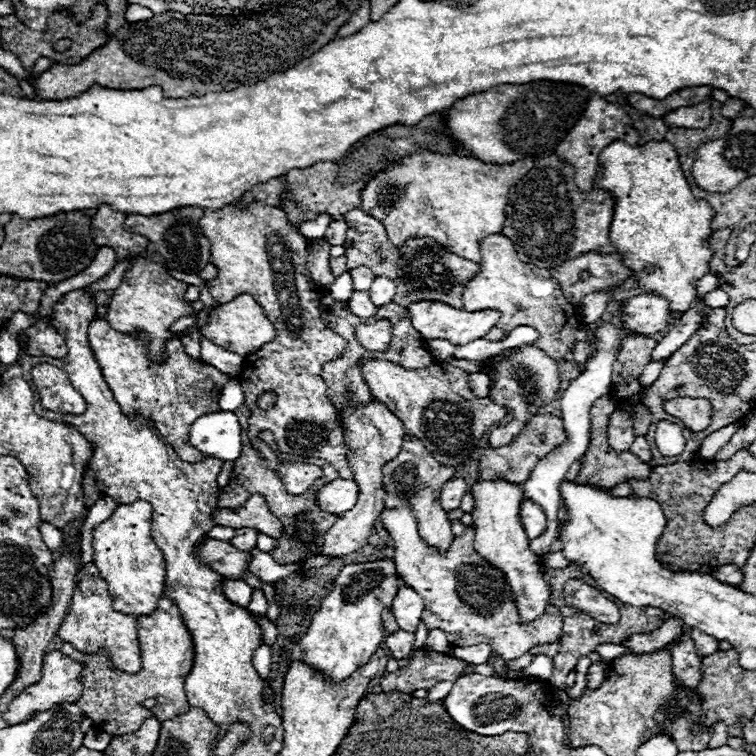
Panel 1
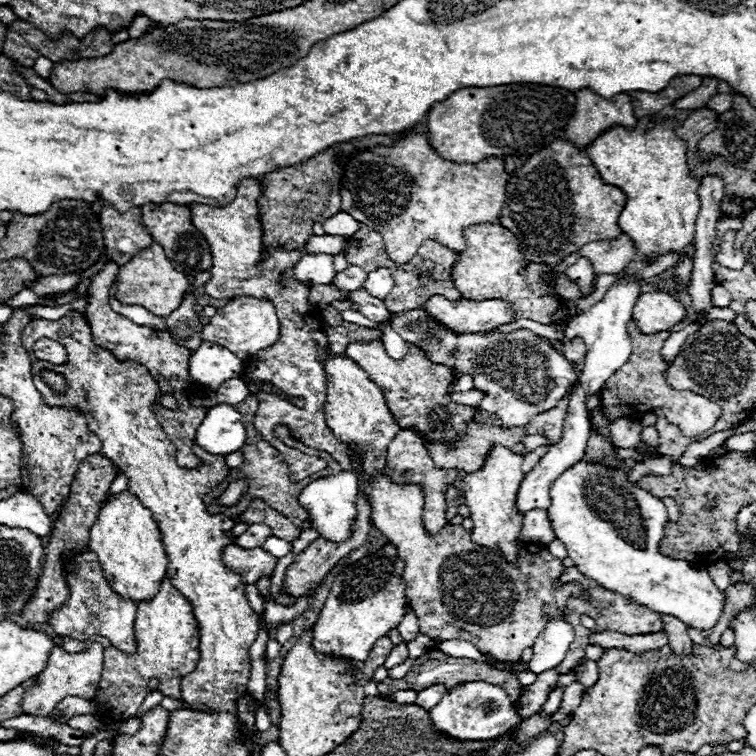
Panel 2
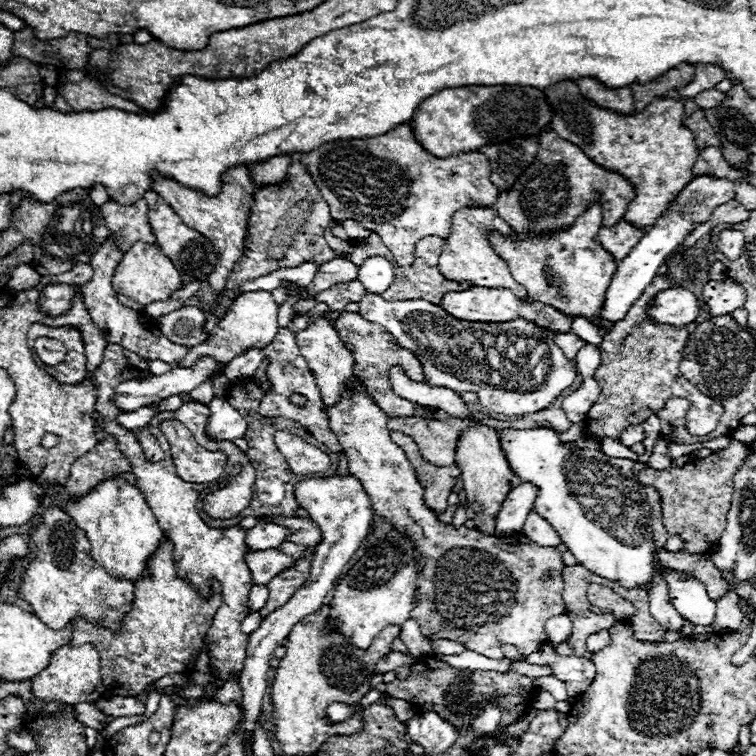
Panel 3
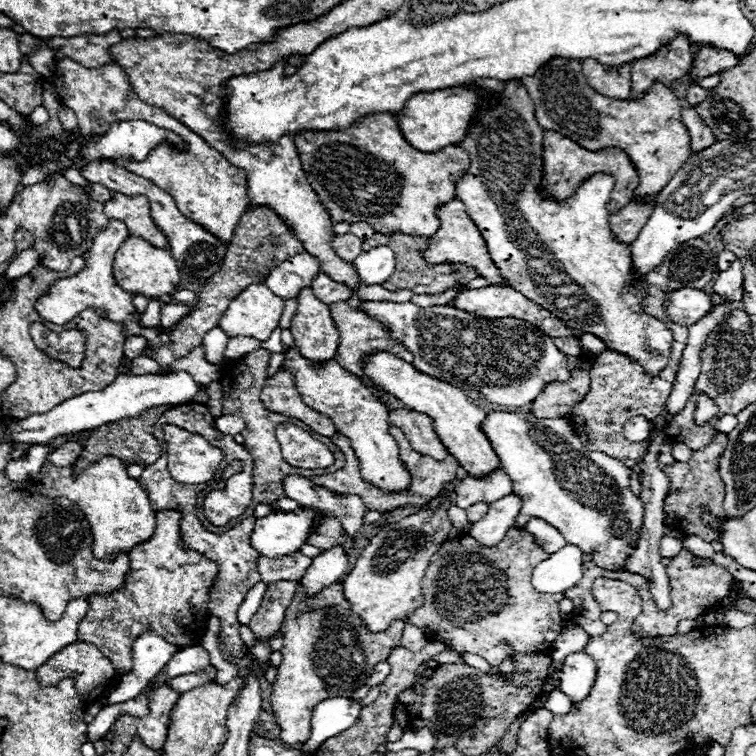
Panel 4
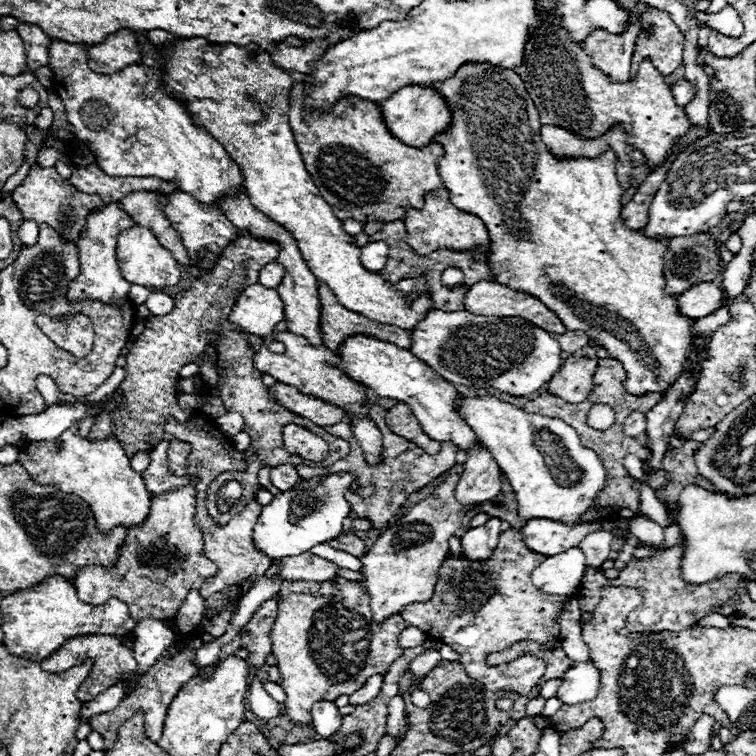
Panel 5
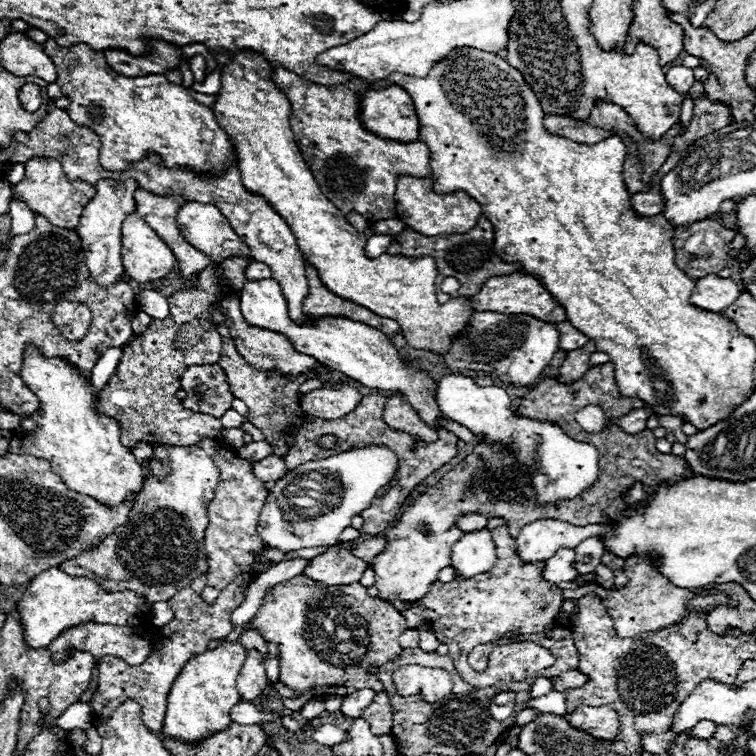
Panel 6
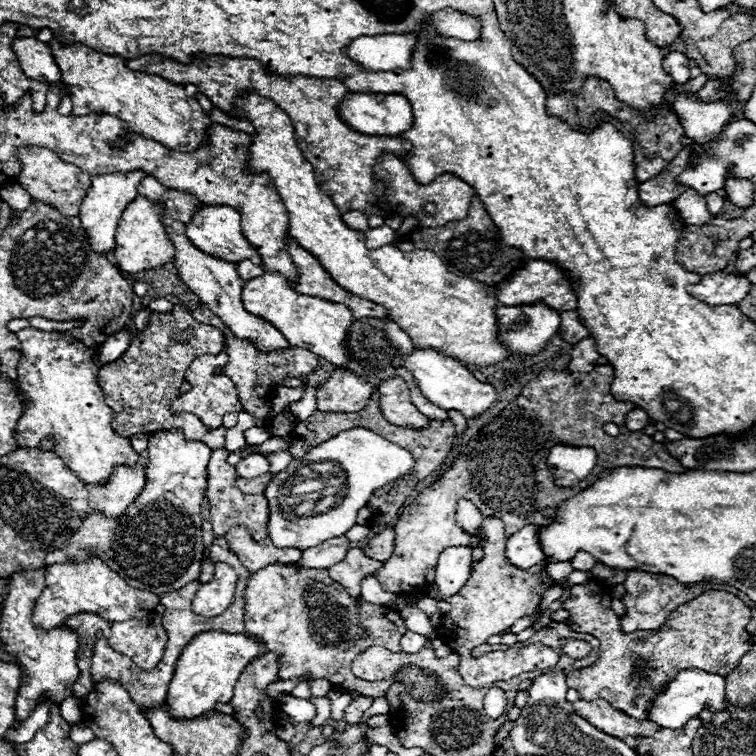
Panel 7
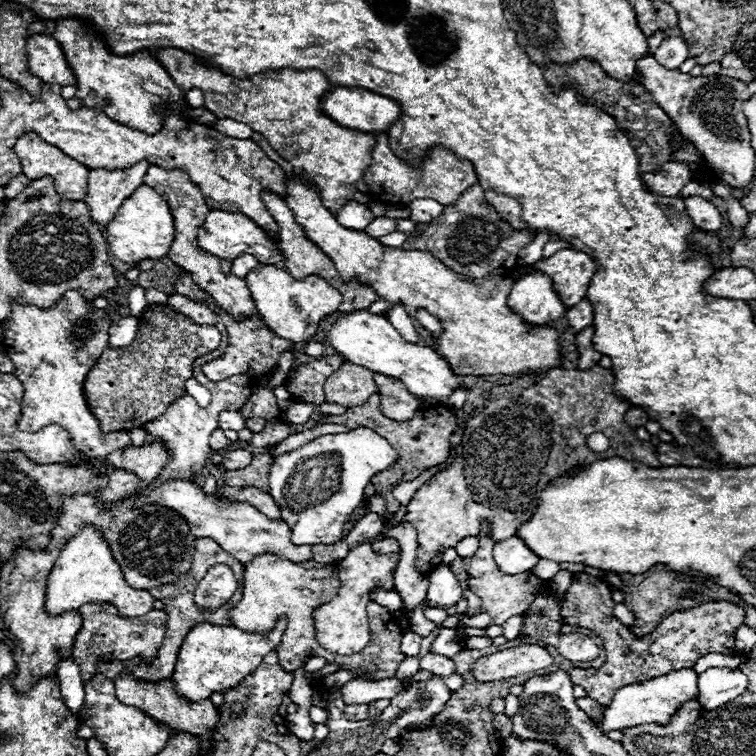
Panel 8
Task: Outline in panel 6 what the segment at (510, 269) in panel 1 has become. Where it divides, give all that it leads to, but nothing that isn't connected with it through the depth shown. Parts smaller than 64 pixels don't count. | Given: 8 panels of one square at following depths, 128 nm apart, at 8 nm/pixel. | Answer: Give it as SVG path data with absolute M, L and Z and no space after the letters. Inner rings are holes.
M400 176L398 188L396 188L396 212L398 212L398 218L404 224L408 224L414 232L420 232L422 236L440 236L440 234L470 232L478 224L482 208L480 204L476 204L476 200L472 200L464 192L436 194L432 190L430 180Z

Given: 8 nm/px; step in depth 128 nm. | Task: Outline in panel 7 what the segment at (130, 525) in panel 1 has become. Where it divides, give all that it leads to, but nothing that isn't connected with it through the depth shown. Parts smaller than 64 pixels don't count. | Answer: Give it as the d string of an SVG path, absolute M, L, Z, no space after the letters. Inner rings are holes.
M24 328L24 330L16 332L16 334L18 334L18 340L20 340L20 344L22 344L22 356L20 356L20 362L18 362L18 382L20 382L20 386L22 386L24 396L30 400L30 406L24 408L24 414L20 416L18 426L16 426L16 442L18 442L18 448L34 448L34 450L38 450L38 448L40 448L40 442L42 442L44 438L52 438L52 440L54 440L52 452L54 452L56 456L60 456L60 458L64 460L64 464L68 464L68 468L72 468L72 472L76 472L76 476L80 476L80 480L84 480L86 484L106 484L106 482L110 480L110 476L112 476L112 472L114 472L116 466L132 466L132 468L134 468L134 466L138 464L138 454L132 450L130 440L128 438L120 438L120 436L114 432L114 428L110 426L114 412L112 412L112 408L106 406L106 402L104 402L104 392L102 392L102 388L98 386L98 370L100 370L98 354L96 354L94 350L86 350L82 344L70 344L62 332L44 332L44 330L36 330L36 328Z

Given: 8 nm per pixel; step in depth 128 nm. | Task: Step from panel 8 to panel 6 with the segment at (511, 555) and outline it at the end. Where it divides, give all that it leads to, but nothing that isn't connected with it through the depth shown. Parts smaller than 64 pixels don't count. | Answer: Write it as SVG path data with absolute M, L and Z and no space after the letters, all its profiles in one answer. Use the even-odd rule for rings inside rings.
M550 518L536 520L520 530L516 536L516 548L524 562L538 562L552 558L560 548L576 548L582 540L596 534L608 534L610 530L610 524L572 526Z

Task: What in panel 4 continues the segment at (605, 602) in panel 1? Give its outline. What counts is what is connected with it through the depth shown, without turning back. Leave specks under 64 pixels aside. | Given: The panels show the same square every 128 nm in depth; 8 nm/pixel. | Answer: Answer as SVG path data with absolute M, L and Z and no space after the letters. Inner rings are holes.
M296 346L290 348L284 366L294 372L296 386L304 402L310 408L316 408L316 412L328 416L336 430L350 440L364 482L390 494L402 494L410 488L410 472L400 460L398 444L388 434L388 408L372 396L372 392L362 384L358 376L344 370L336 360L326 362L322 368L314 368ZM512 528L504 540L492 548L484 548L472 540L472 536L460 534L454 540L444 540L444 544L438 548L438 572L426 572L422 580L422 592L424 592L424 606L420 606L412 616L406 620L410 624L416 624L418 628L424 628L430 642L446 642L452 650L464 650L470 654L478 654L490 664L498 666L506 658L506 650L500 644L500 640L508 640L516 652L538 652L548 650L552 642L558 638L562 630L562 614L560 614L560 600L564 596L560 594L542 594L536 592L530 584L530 576L536 564L540 560L548 558L550 554L544 552L532 534L528 534L524 528Z

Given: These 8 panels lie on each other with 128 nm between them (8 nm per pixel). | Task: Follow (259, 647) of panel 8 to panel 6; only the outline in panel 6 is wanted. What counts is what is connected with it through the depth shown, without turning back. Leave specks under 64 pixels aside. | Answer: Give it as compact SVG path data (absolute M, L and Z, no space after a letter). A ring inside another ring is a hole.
M222 640L218 648L192 658L170 688L162 736L168 740L184 740L184 744L198 744L200 740L228 728L232 724L230 710L240 702L236 678L242 670L244 658L246 650L238 642L228 640Z

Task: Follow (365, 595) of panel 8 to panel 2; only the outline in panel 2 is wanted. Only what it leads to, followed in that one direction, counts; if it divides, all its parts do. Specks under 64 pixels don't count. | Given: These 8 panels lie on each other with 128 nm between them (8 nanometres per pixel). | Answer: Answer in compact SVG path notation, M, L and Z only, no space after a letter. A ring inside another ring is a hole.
M228 544L222 552L222 560L226 564L230 564L232 572L236 572L238 576L242 576L242 580L246 584L254 584L258 582L258 578L262 574L272 574L274 566L276 566L276 558L272 554L268 554L262 548L238 548L236 544Z

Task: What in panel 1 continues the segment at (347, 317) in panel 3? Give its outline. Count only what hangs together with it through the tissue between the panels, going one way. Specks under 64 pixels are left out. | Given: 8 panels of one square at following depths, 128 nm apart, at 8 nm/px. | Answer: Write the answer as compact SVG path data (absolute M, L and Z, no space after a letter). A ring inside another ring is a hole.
M368 360L362 364L362 376L372 390L372 396L388 406L402 420L406 434L424 442L422 446L440 462L456 470L470 464L484 440L480 440L492 424L506 416L506 408L492 404L488 398L478 398L468 386L468 374L450 364L434 364L426 370L404 370L386 360Z

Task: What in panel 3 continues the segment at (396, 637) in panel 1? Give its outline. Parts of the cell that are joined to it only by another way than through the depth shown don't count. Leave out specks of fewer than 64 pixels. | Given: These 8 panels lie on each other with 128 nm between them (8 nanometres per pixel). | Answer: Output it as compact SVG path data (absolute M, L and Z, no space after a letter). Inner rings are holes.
M388 652L388 656L384 656L378 664L376 664L376 674L386 674L390 670L402 668L402 664L414 664L414 656L412 654L404 654L404 652Z

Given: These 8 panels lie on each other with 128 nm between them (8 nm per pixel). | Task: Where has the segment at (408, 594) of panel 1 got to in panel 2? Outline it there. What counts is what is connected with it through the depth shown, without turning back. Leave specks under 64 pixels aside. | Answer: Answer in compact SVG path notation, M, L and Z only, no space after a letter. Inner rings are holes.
M406 604L406 612L404 612L404 620L398 624L398 632L402 636L404 642L414 640L414 636L418 634L418 618L414 614L414 610Z

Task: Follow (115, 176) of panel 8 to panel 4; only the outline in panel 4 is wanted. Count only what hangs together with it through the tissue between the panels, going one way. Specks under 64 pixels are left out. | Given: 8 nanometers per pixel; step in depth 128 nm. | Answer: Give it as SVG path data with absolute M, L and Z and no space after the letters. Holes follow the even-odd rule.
M110 220L110 224L106 226L104 232L98 232L92 248L88 250L88 254L84 256L86 266L70 278L58 280L56 284L52 284L52 288L40 296L40 300L36 300L36 312L40 312L40 316L48 322L54 324L64 324L68 320L74 318L74 312L80 312L80 308L94 308L94 310L102 310L106 314L100 314L108 320L116 320L116 324L124 324L124 336L130 334L140 334L146 338L148 346L152 348L160 348L160 344L168 344L168 334L160 328L140 328L140 314L134 310L132 304L132 296L128 292L124 292L114 276L112 276L112 262L114 262L114 254L118 252L118 248L124 244L124 240L128 238L128 228L120 222L120 220Z

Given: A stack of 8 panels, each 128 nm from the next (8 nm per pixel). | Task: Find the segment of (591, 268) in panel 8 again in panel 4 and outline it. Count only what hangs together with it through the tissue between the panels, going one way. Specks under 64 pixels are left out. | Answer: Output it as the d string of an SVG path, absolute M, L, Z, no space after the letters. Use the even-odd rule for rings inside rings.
M484 286L484 288L464 290L464 292L460 292L460 294L452 300L452 306L458 308L458 310L464 310L464 312L468 312L468 314L482 316L482 318L520 318L520 320L526 320L526 322L538 326L540 330L544 330L544 334L548 334L548 336L552 336L552 338L576 336L576 340L578 340L578 334L576 334L574 330L566 328L560 318L552 316L552 312L548 312L548 310L542 308L540 304L528 300L526 296L522 296L520 292L516 292L514 288L508 288L508 286Z

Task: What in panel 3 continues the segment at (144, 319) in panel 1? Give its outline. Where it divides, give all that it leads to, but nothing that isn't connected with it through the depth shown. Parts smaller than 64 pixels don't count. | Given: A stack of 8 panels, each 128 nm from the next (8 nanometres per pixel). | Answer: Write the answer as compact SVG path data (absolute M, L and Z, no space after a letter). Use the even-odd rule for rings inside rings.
M136 242L120 260L120 264L114 272L112 284L118 294L122 294L130 300L136 300L142 306L148 306L150 302L168 300L172 296L172 292L182 288L182 278L180 278L180 272L176 270L176 266L170 262L170 258L164 256L164 252L158 246L146 244L146 242Z

